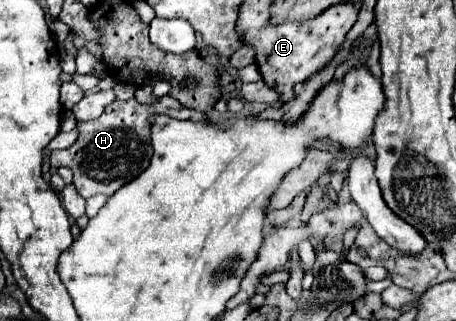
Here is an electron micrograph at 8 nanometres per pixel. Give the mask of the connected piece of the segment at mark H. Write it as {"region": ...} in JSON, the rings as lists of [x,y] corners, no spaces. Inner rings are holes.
{"region":[[[135,98],[131,100],[115,100],[105,112],[95,120],[77,122],[79,136],[73,146],[65,150],[53,150],[49,160],[53,168],[71,168],[73,170],[73,186],[83,198],[91,198],[95,194],[113,196],[121,186],[139,176],[151,160],[151,140],[149,140],[149,110],[139,104]]]}

